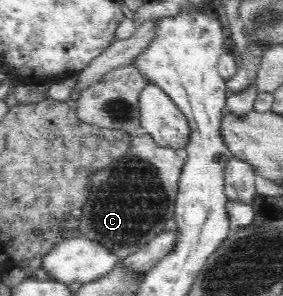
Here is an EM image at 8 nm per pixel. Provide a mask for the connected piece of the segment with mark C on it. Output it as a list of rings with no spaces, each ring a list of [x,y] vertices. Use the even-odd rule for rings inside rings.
[[[147,133],[133,135],[129,149],[126,151],[125,155],[122,155],[123,159],[119,159],[119,163],[117,163],[117,159],[115,159],[115,162],[111,163],[108,168],[105,168],[104,170],[101,170],[91,176],[90,194],[87,203],[81,208],[83,209],[83,211],[81,211],[81,213],[83,213],[83,217],[78,218],[79,223],[81,223],[81,225],[79,225],[79,233],[70,233],[70,235],[76,234],[84,237],[85,239],[90,239],[91,241],[100,243],[103,247],[106,247],[109,251],[111,251],[111,253],[114,253],[119,260],[125,259],[127,255],[137,253],[137,251],[139,251],[141,247],[145,247],[151,239],[157,237],[160,233],[163,233],[165,223],[167,223],[169,219],[173,219],[179,179],[183,165],[185,165],[185,162],[187,161],[187,155],[188,153],[185,149],[171,149],[170,147],[161,147],[160,145],[157,145],[155,140],[153,140],[153,138],[151,138],[151,136]]]

